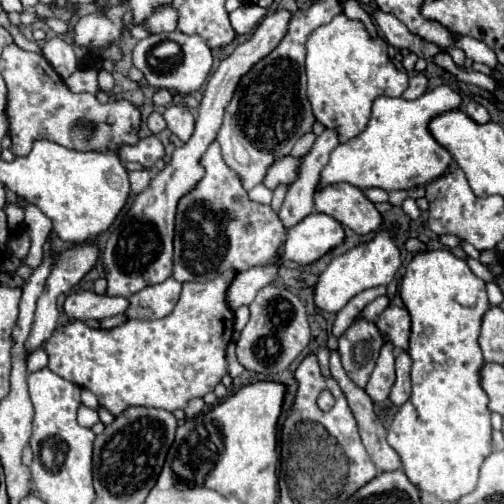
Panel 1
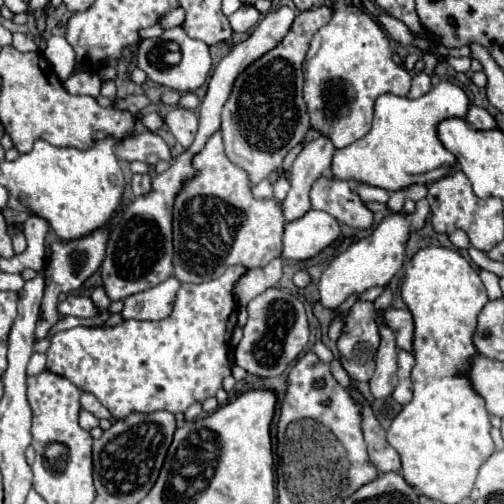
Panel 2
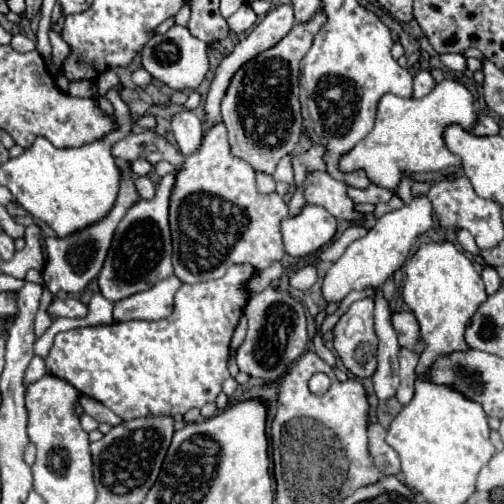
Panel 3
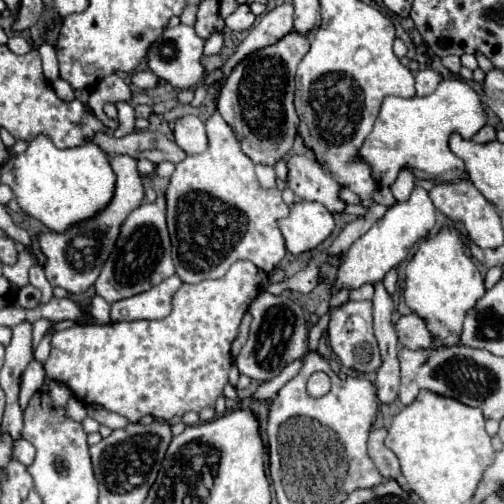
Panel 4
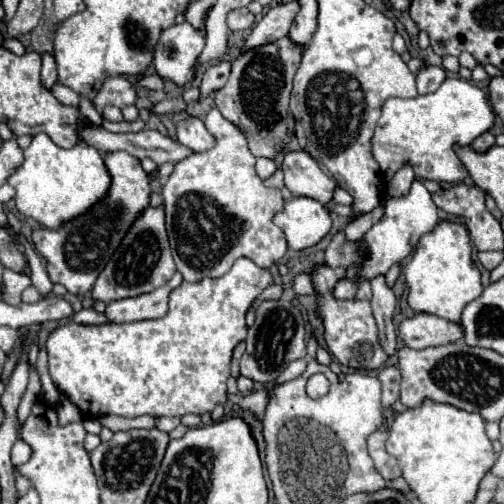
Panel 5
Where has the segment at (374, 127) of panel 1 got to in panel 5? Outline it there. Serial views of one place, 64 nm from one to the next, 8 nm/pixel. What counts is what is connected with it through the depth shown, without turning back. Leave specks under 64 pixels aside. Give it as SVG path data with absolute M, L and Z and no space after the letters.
M446 78L442 86L432 94L416 96L410 100L388 98L384 102L382 116L372 136L372 156L380 166L384 182L390 182L404 164L410 164L416 178L420 180L450 184L460 182L468 176L468 172L454 154L452 144L458 142L468 146L476 136L490 130L492 124L494 112L478 86L462 78Z

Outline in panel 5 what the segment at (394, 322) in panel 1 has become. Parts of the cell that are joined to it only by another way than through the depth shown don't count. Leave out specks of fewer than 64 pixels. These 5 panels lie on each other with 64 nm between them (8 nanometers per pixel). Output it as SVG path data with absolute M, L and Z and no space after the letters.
M416 314L400 322L398 328L400 340L416 350L428 346L440 346L462 338L462 326L454 322L446 322L444 318L432 314Z

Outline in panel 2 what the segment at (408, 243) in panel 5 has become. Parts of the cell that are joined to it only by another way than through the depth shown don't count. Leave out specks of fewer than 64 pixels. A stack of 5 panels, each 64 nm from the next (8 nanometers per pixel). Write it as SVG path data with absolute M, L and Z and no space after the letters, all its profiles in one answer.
M422 198L416 202L414 214L392 214L382 220L382 224L376 226L376 230L358 242L354 242L350 248L346 248L340 256L336 256L328 268L324 270L318 288L320 288L320 304L328 310L336 310L348 296L362 294L364 290L372 286L386 286L392 276L402 268L404 262L404 244L412 230L422 228L428 218L428 200Z

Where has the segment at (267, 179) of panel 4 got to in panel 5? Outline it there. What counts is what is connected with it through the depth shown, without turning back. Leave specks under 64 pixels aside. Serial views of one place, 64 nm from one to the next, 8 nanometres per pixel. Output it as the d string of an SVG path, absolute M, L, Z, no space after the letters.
M260 158L260 164L256 164L256 172L258 172L258 176L262 180L266 180L276 172L276 164L272 160L268 160L268 158Z

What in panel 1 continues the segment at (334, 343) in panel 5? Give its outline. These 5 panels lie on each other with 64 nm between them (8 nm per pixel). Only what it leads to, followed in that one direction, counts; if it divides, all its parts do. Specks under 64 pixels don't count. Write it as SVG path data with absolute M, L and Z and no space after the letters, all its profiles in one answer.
M356 318L354 324L340 336L338 350L342 356L342 366L356 386L366 386L384 342L386 340L376 324L362 318Z

